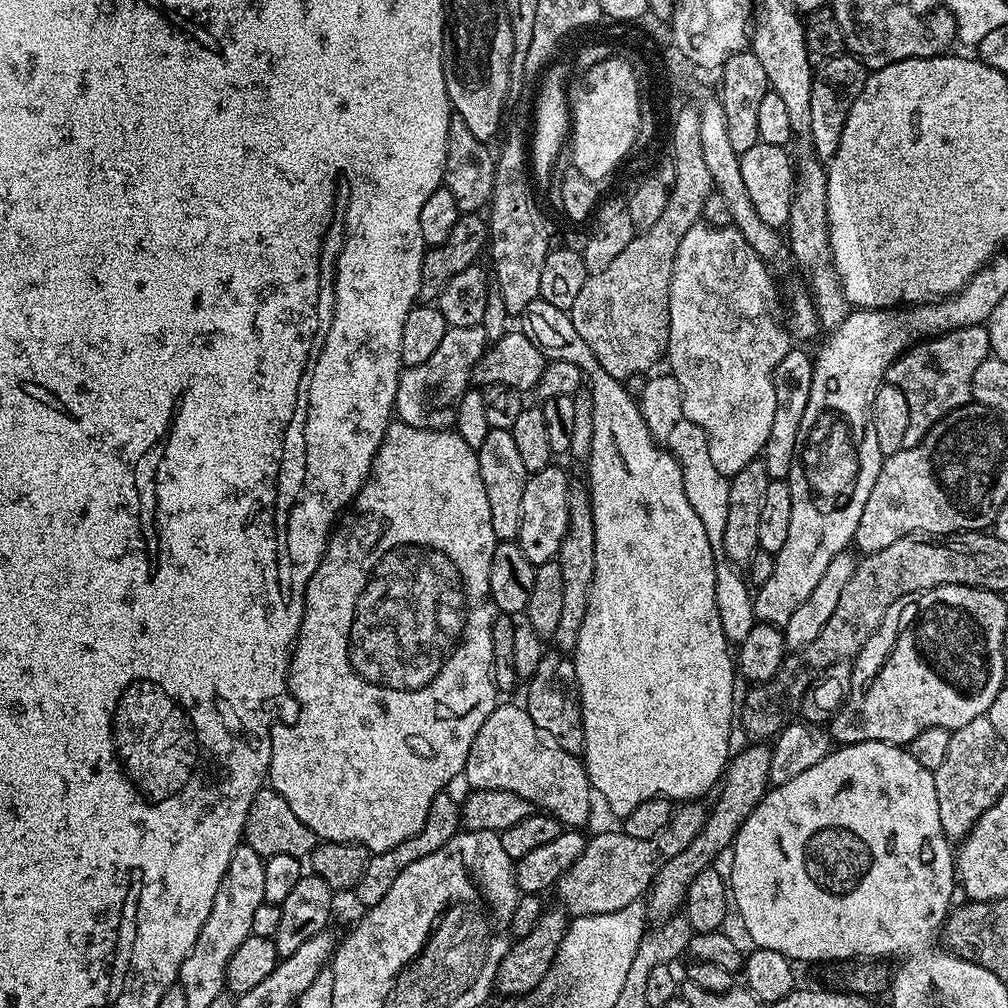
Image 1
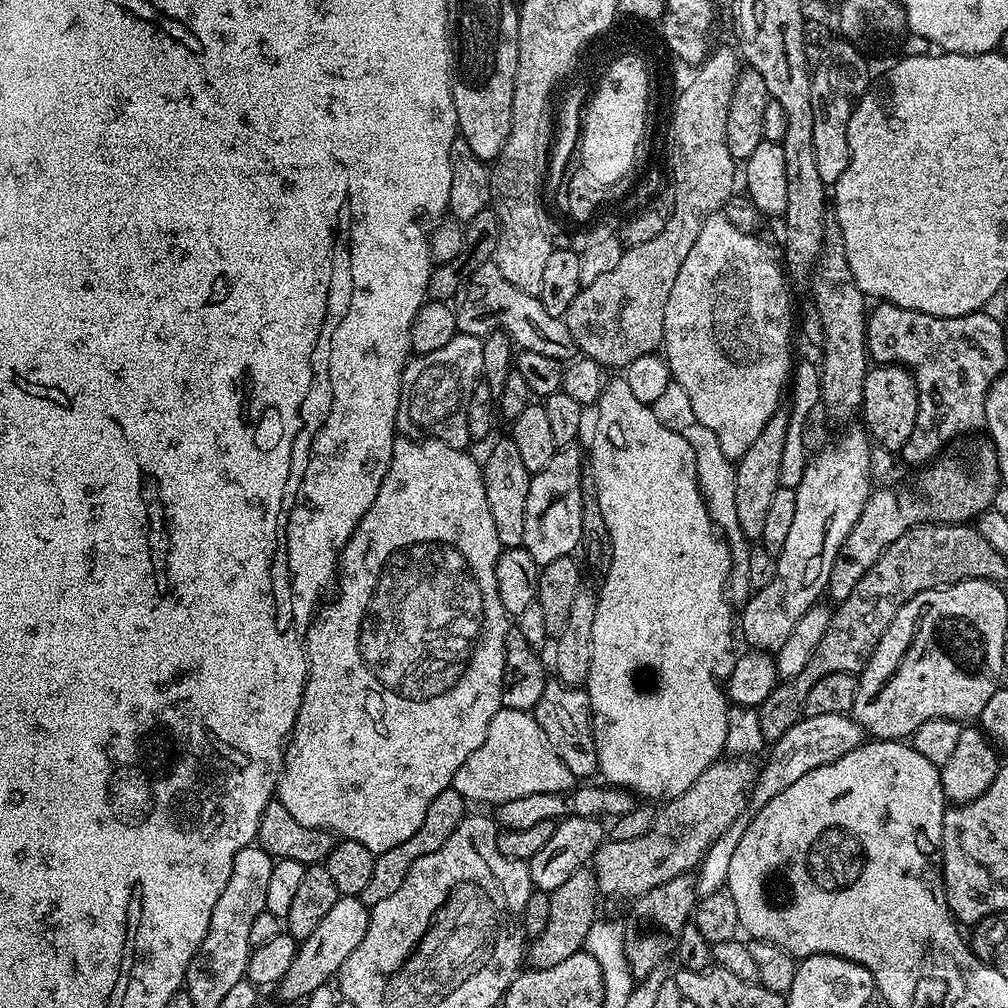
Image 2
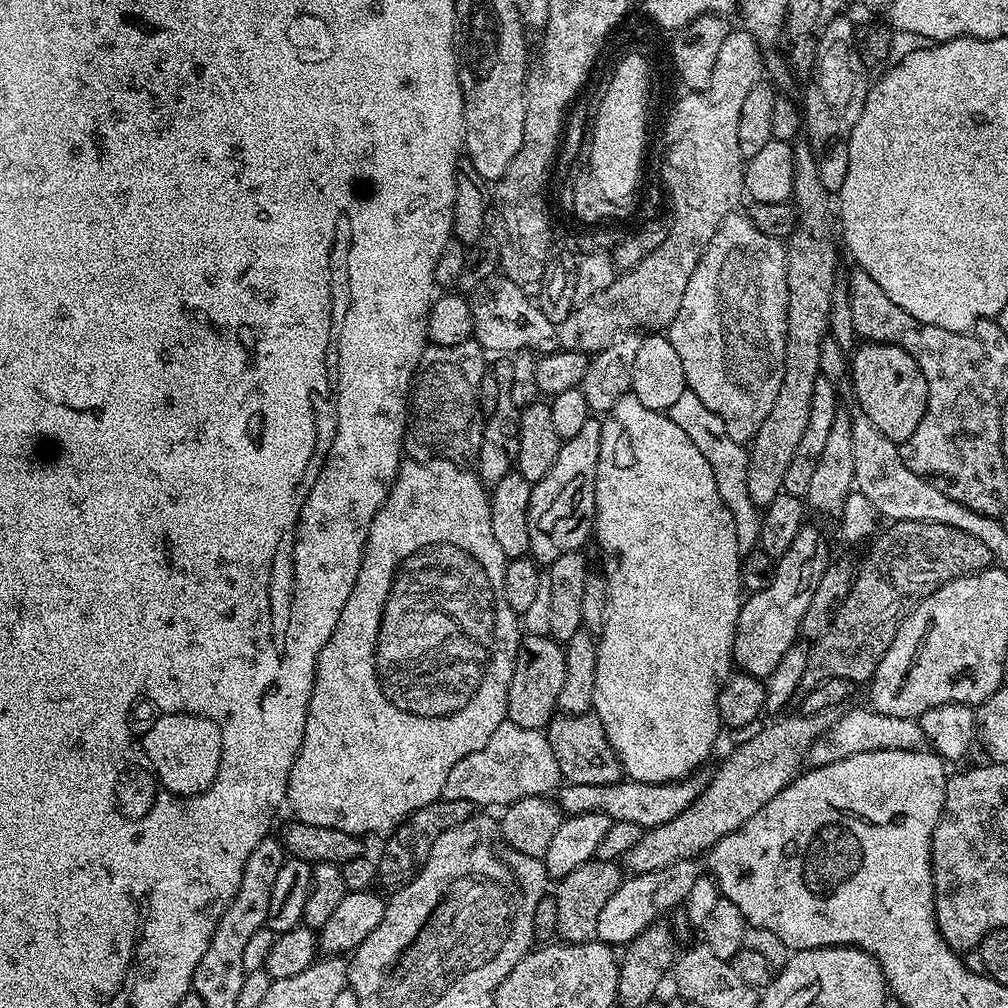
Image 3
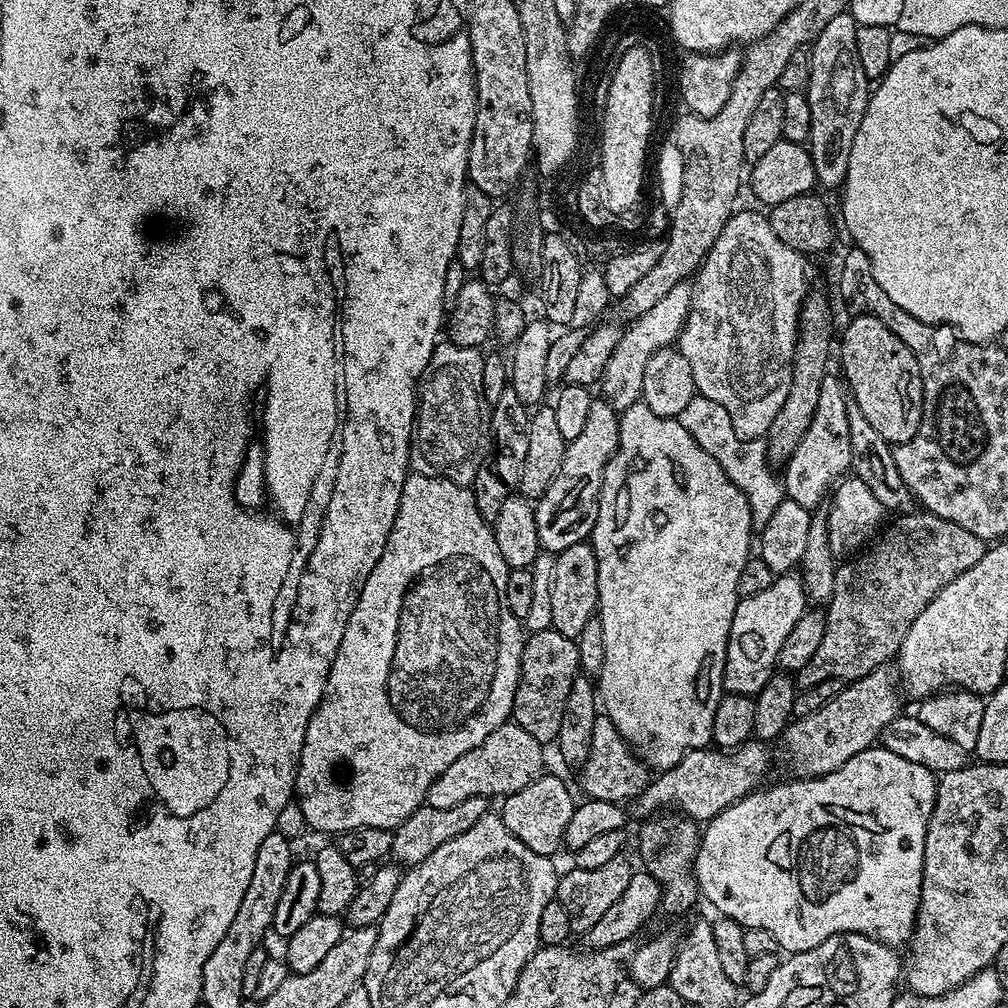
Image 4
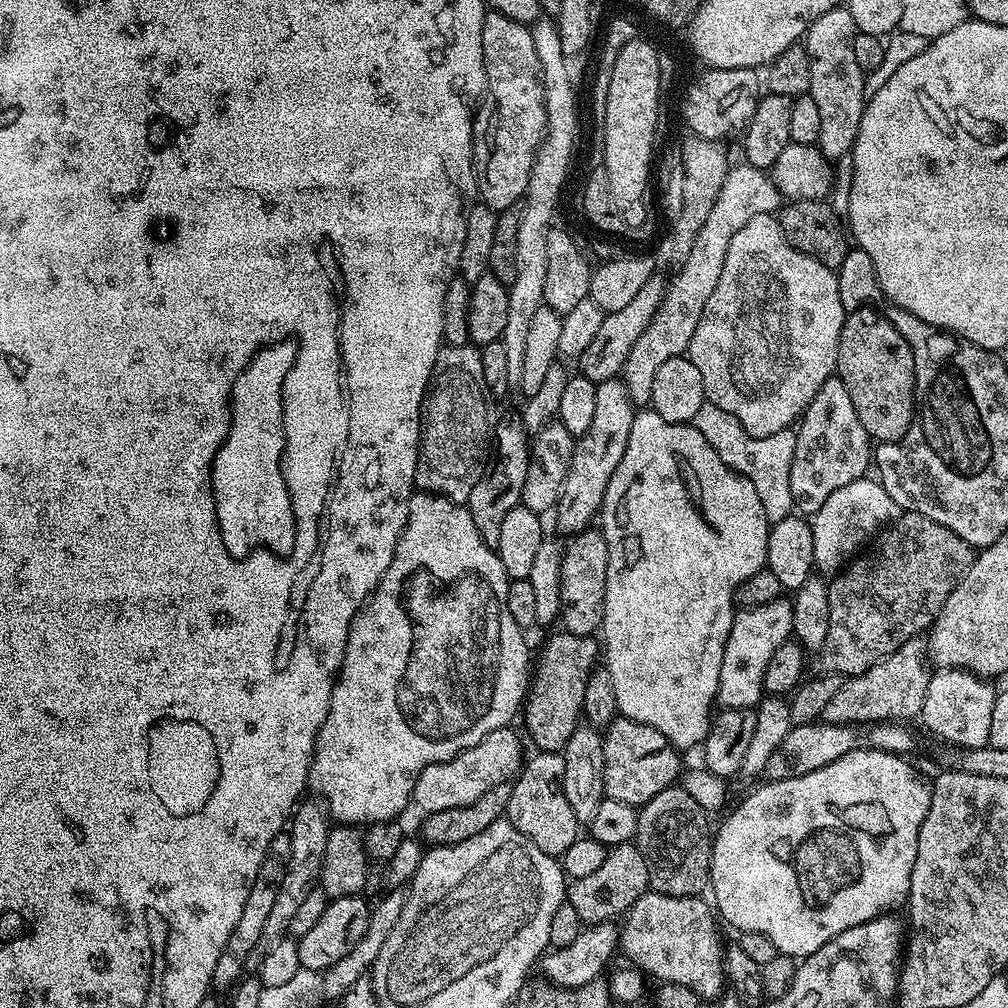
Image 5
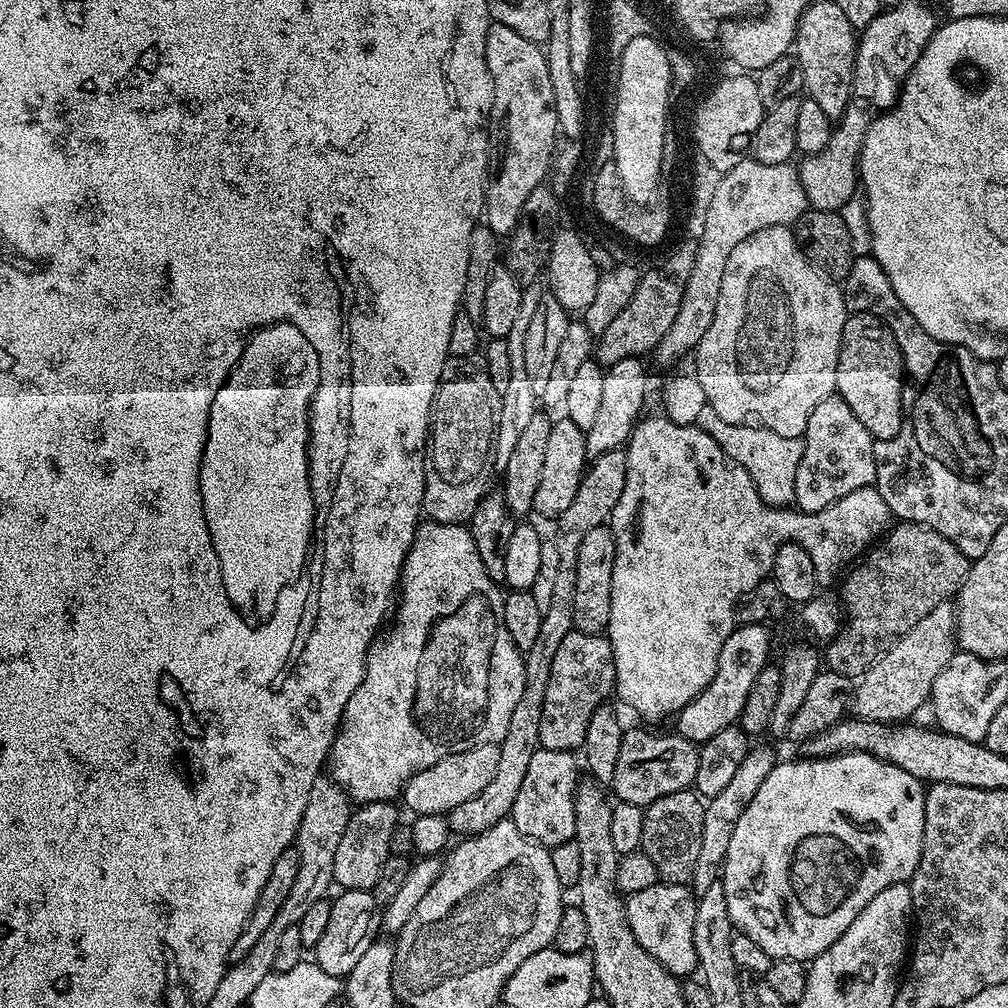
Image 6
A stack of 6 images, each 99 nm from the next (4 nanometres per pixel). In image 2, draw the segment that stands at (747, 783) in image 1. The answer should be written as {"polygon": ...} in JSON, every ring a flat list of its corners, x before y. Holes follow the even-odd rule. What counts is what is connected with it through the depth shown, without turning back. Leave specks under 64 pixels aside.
{"polygon":[[691,875,676,876,662,886,654,886,644,896,635,897,632,909,628,912,628,921,623,921,624,949,633,981,644,982,664,959,676,951,680,931,693,919,698,903,696,881]]}

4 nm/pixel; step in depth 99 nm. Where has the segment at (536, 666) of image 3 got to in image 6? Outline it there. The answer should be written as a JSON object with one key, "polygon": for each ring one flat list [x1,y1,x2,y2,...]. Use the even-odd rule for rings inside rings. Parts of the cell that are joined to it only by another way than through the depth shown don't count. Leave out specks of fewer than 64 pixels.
{"polygon":[[575,630,566,634,558,645,558,654,554,654,554,666,550,666,550,686,546,686,546,702,542,702,542,730,538,730,540,747,570,753,583,749,590,718,609,699,607,696,613,695,615,687,614,654,607,635,582,634]]}

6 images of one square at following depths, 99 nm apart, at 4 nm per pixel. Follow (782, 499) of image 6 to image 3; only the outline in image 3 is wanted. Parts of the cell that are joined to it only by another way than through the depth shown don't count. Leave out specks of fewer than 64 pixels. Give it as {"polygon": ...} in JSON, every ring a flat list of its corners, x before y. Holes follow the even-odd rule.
{"polygon":[[684,391,670,406,666,414,698,446,698,450,710,462,710,470,714,470,714,482,718,485,718,494,722,494,722,502,726,502,726,510,730,510,730,518,734,518,734,530,738,534,738,550,741,554,757,547,760,542,761,509,750,498,750,486,746,486,746,470,748,469,748,448,734,442,730,434,726,434,726,426,722,418,714,410,706,410,702,398,698,394]]}

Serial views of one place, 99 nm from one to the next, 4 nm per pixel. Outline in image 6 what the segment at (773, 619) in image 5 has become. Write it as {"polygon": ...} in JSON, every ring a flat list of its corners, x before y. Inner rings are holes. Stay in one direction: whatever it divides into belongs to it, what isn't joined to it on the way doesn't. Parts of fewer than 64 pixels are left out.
{"polygon":[[740,624,733,628,730,638,722,642,722,654,718,654,718,670,714,670,714,678,702,694,677,712,674,717,675,731,693,744,699,746,705,740,714,738,718,730,726,730,726,726,737,723,742,714,742,706,746,706,746,698,750,694,750,686,754,686,754,678,769,667,768,655,772,652,772,636,763,624]]}

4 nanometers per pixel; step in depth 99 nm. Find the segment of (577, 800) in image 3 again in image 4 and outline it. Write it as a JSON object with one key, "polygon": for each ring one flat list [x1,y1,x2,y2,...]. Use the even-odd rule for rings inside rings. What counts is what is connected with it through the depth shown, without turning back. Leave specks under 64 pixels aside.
{"polygon":[[751,739,747,744,732,751,717,750,715,747,695,748,687,752,673,768,663,769,648,781,646,790,631,801,630,808,640,818,651,818,669,810,689,816,697,822,713,820,743,796,749,796,765,783,772,756,767,752,765,741]]}

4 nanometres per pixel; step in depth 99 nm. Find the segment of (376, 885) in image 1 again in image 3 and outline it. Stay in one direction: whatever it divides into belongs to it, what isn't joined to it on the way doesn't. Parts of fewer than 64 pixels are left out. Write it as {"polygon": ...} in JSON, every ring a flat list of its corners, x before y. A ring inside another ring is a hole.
{"polygon":[[435,800,430,806,422,806,413,816,408,817,403,824,396,827,395,832,387,837,388,845,384,853,378,856,376,874,381,889,395,890,409,884,420,871,420,865,430,854,434,842,446,830,454,830,454,826,462,826,474,814,474,806,469,800]]}

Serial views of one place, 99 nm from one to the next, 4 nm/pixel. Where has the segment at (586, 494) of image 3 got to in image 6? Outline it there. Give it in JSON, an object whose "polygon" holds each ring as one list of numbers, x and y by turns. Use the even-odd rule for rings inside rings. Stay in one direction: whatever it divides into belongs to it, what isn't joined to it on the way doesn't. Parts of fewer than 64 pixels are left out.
{"polygon":[[631,356,622,358,622,362,607,365,600,408,596,411,595,421,586,434,589,457,595,458,615,448,624,448,632,436,632,431,640,423,644,395,648,392,648,368,644,363,641,357]]}

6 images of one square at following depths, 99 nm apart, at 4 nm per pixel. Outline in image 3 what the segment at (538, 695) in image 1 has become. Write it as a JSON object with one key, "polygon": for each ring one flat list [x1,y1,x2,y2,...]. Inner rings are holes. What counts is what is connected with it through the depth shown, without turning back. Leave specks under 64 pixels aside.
{"polygon":[[595,711,583,712,577,716,557,714,548,723,546,735,550,742,550,750,554,750,561,777,567,783,606,786,622,779,620,760,614,754,606,738,606,730,602,730,602,722]]}

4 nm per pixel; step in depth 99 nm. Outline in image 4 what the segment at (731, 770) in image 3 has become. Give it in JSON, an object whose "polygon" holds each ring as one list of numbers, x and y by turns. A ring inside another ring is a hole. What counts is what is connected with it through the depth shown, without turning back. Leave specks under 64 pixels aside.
{"polygon":[[891,667,875,668,870,674,862,678,845,683,841,690,826,706,814,710,814,714,806,714,793,719,782,733,782,740,788,743,788,760,797,777,811,778,814,776,825,776,834,770,838,770,850,758,877,743,878,734,883,733,884,727,888,725,895,716,901,715,900,696,901,689,898,687,898,676]]}

